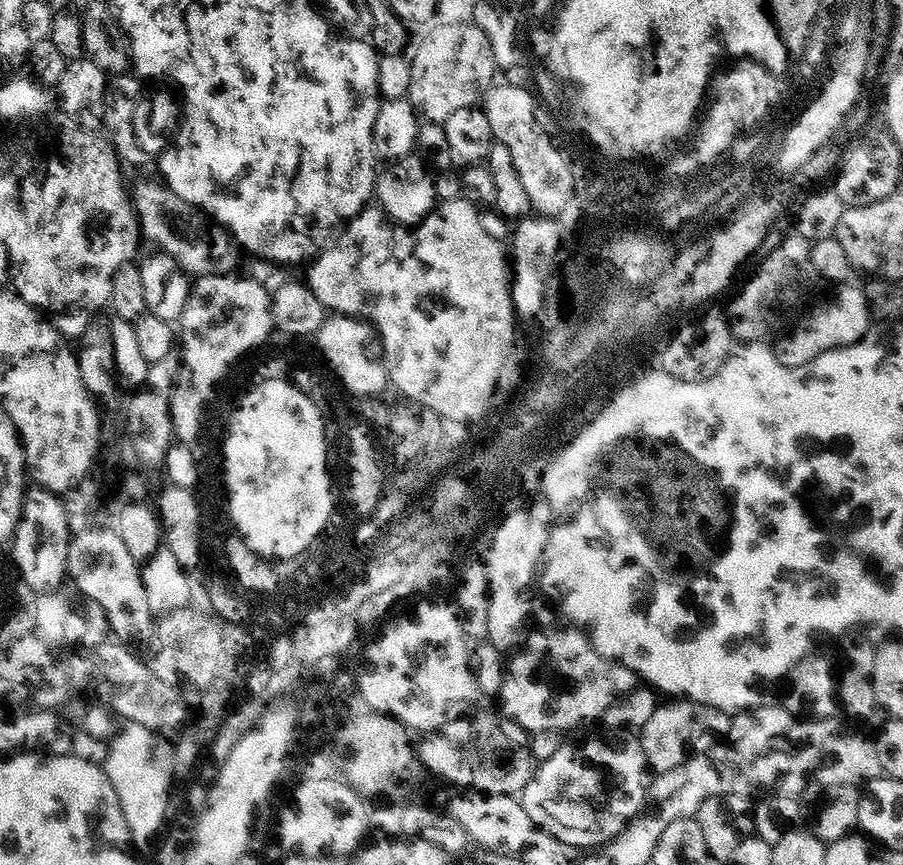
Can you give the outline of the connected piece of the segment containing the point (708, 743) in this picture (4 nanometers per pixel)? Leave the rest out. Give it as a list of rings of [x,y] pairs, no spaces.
[[[672,698],[667,702],[657,703],[654,714],[650,714],[650,718],[646,718],[646,722],[638,729],[638,739],[649,769],[653,773],[665,772],[674,770],[674,766],[687,760],[689,755],[697,750],[711,748],[717,738],[727,736],[729,723],[729,713],[714,706],[683,698]]]

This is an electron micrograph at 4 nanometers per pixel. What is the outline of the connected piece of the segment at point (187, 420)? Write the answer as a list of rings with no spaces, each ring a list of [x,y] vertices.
[[[210,274],[198,276],[191,281],[186,306],[178,321],[178,355],[180,357],[180,374],[170,394],[170,418],[172,434],[179,443],[191,445],[192,440],[200,436],[200,423],[204,420],[204,407],[208,399],[216,392],[220,379],[228,372],[228,367],[235,360],[240,360],[251,348],[256,348],[268,335],[273,335],[272,297],[258,281],[250,275]]]

